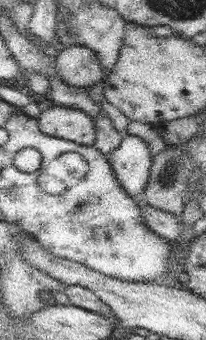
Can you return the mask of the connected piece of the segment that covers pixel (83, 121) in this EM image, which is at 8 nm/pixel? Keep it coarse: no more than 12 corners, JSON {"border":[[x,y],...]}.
{"border":[[64,104],[43,111],[40,127],[51,136],[93,146],[93,115]]}

